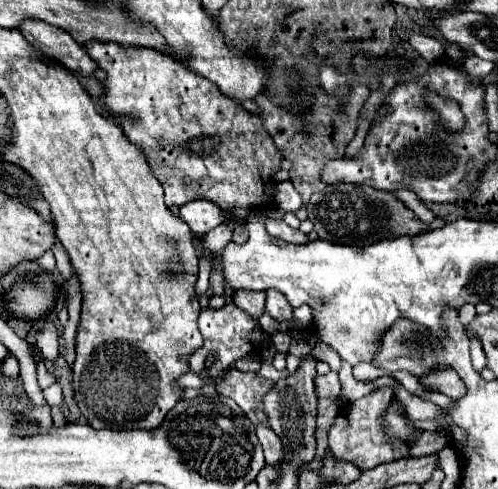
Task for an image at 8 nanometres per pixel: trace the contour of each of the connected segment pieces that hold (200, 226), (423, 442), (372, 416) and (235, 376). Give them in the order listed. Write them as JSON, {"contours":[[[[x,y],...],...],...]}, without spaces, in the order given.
{"contours":[[[[196,200],[196,203],[181,206],[179,216],[190,226],[198,238],[204,238],[204,234],[214,230],[222,220],[218,204],[214,204],[210,200]]],[[[422,432],[420,440],[410,446],[410,456],[416,458],[416,456],[424,456],[424,454],[436,454],[444,446],[448,446],[446,434],[440,434],[440,432]]],[[[382,386],[382,388],[374,390],[372,394],[352,402],[344,420],[342,420],[342,412],[340,412],[336,424],[328,432],[328,448],[332,450],[332,454],[336,458],[354,462],[360,470],[370,470],[370,468],[376,468],[378,464],[384,464],[390,460],[400,460],[402,456],[408,456],[406,442],[390,438],[382,426],[382,416],[386,412],[388,404],[392,402],[392,398],[394,398],[394,390],[390,386]]],[[[234,368],[230,372],[228,380],[218,378],[216,386],[222,396],[232,398],[244,410],[244,414],[250,418],[250,422],[254,422],[254,424],[268,422],[264,406],[262,406],[262,396],[274,386],[272,382],[262,382],[252,372],[240,372]]]]}

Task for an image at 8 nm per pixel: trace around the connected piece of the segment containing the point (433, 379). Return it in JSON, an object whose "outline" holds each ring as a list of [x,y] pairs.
{"outline":[[[451,368],[434,370],[428,376],[422,376],[422,384],[426,384],[426,388],[432,388],[440,394],[446,394],[446,396],[454,398],[454,400],[462,398],[464,392],[466,392],[465,384]]]}

